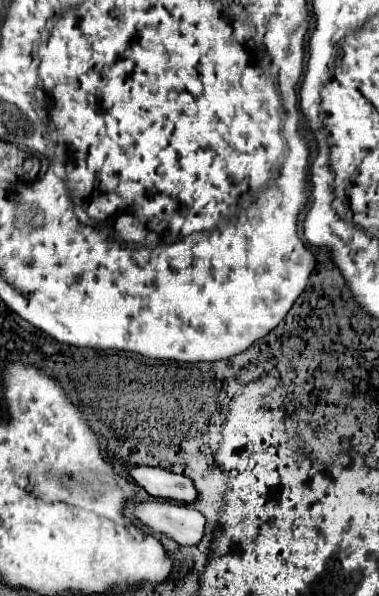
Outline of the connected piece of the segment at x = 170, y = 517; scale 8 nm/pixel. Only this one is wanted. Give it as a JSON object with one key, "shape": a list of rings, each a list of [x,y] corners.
{"shape":[[[144,502],[136,506],[134,514],[154,532],[162,532],[184,546],[194,546],[204,536],[206,518],[186,504]]]}

